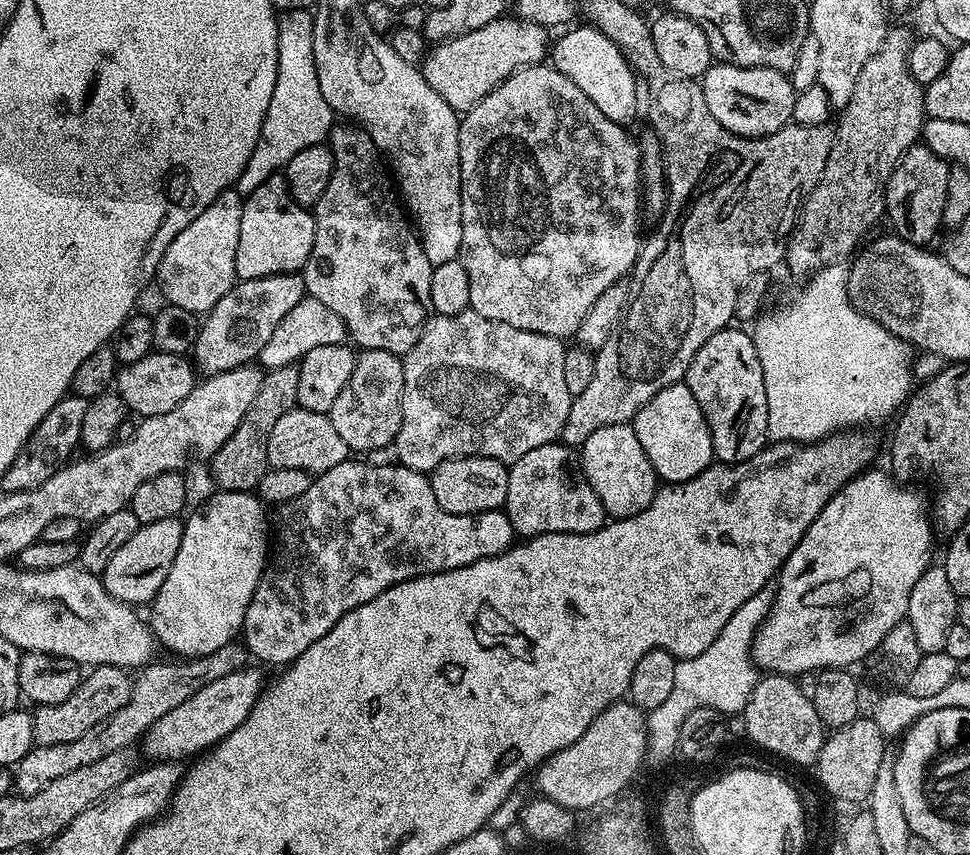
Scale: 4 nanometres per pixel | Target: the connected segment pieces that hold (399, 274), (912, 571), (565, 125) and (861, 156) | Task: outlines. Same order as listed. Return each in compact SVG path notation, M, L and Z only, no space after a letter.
M348 122L341 124L344 124L341 128L340 125L333 127L326 141L332 149L332 173L326 190L322 190L322 198L314 205L316 233L310 258L302 269L304 291L342 318L351 343L357 349L403 354L418 342L430 319L430 278L434 266L430 258L426 258L419 235L398 199L380 149L363 128Z
M872 471L861 472L859 476L846 481L840 487L839 492L834 493L830 502L824 504L818 518L814 518L812 525L806 530L806 534L802 534L802 538L790 554L790 558L786 558L786 562L780 567L778 579L774 584L772 610L752 640L752 663L756 665L757 669L793 678L800 678L803 672L809 672L809 674L823 672L825 668L847 669L852 666L848 664L856 664L859 660L866 659L871 652L873 655L874 650L879 649L883 639L886 638L887 632L894 629L896 624L906 620L910 606L910 590L914 590L914 582L918 582L918 578L922 578L922 574L933 563L932 528L934 529L934 524L930 519L929 505L928 508L924 505L923 498L912 489L912 486L901 486L887 471L884 471L885 473Z
M548 62L531 64L529 68L518 69L514 74L510 74L510 78L503 80L493 92L486 94L486 98L478 101L469 112L463 113L460 122L460 137L458 138L458 146L460 147L460 197L462 198L462 246L458 259L466 266L466 275L470 277L470 302L468 306L471 311L482 314L482 318L494 318L494 322L506 322L506 326L518 326L518 330L530 330L534 334L572 338L575 337L576 331L582 326L582 318L586 318L586 310L590 310L590 306L594 306L598 294L602 294L602 290L606 290L606 286L621 283L631 273L636 266L636 259L640 256L642 247L642 232L640 236L642 192L640 186L640 145L628 131L629 129L625 125L610 122L610 118L606 118L606 114L602 114L602 110L598 110L598 106L594 106L594 102L590 102L590 98L586 98L586 94L582 94L582 90L578 90L578 86L574 86L574 82L570 82L570 78L566 78L566 74L562 74Z
M893 27L886 34L882 46L874 50L874 58L862 66L862 74L858 74L858 82L854 82L854 94L850 94L850 102L839 113L840 125L835 125L830 158L826 158L822 178L808 193L796 226L786 241L786 265L790 275L808 278L828 264L843 261L843 256L851 257L861 247L860 239L879 220L885 219L884 203L890 174L894 174L898 162L908 153L909 148L921 139L926 119L924 88L908 69L908 55L912 50L913 39L913 33Z

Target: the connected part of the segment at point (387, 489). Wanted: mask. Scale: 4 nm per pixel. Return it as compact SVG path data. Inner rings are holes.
M349 458L319 473L306 494L298 494L298 498L279 509L276 541L273 544L271 541L270 555L254 590L254 598L250 598L242 629L244 647L255 659L257 656L261 660L261 665L291 664L346 613L378 598L378 594L390 586L415 576L470 566L470 562L505 552L514 543L507 512L480 512L477 516L450 514L438 506L432 481L425 473L410 470L399 462L363 464L360 460L363 459Z

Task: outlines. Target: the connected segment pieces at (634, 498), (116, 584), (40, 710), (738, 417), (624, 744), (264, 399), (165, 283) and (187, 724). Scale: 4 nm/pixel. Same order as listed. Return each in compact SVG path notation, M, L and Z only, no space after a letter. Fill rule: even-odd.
M631 423L594 430L579 449L578 467L594 494L598 494L605 513L612 518L633 516L646 510L658 487L654 466L650 466L650 458L646 458L646 450L642 450L642 442L638 442L638 434L634 434Z
M180 516L142 524L138 531L130 534L130 538L126 538L126 542L122 542L122 547L116 551L114 558L110 558L110 563L102 574L104 588L115 600L121 600L123 604L151 605L158 590L162 590L162 582L166 582L166 574L170 574L174 554L178 554L178 546L182 542L183 529L184 520Z
M101 664L89 672L91 673L87 673L81 679L79 686L65 702L39 705L35 709L32 717L32 734L33 741L38 746L77 741L82 734L90 730L90 727L97 725L129 700L132 680L125 669L114 667L112 664Z
M729 326L706 338L694 354L688 367L686 383L690 394L702 406L702 414L708 423L712 435L712 454L721 464L746 464L752 461L754 454L758 454L769 443L768 439L768 407L766 406L766 382L762 378L762 362L758 362L756 341L748 336L740 326Z
M627 699L617 700L590 722L586 734L582 734L578 742L566 746L566 750L558 750L558 754L538 765L534 772L536 788L540 791L537 793L569 810L593 809L596 800L615 792L628 776L632 776L636 761L640 760L640 751L645 746L641 741L641 729L645 725L645 713Z
M287 364L281 368L269 368L264 372L262 386L258 386L258 394L254 402L250 402L250 410L238 422L238 430L226 438L226 442L211 457L212 480L215 487L222 492L252 492L259 489L260 479L264 477L270 465L268 462L268 443L270 430L274 430L278 418L297 407L298 367Z
M235 190L218 194L218 198L214 198L214 202L210 202L210 206L206 206L206 210L202 210L202 214L198 214L198 218L194 218L194 222L190 222L190 226L186 226L186 230L182 230L178 238L174 238L174 242L170 242L170 246L166 246L166 254L162 254L158 262L154 280L155 283L160 283L160 292L168 304L182 306L182 310L190 310L197 314L207 314L229 292L233 284L237 283L236 255L238 233L242 227L243 205L244 197Z
M245 666L234 674L226 674L226 678L206 682L198 694L190 694L186 702L162 714L162 718L158 718L142 737L144 752L149 756L147 759L152 762L180 762L183 756L195 757L238 730L266 684L266 680L260 677L261 669L252 667Z

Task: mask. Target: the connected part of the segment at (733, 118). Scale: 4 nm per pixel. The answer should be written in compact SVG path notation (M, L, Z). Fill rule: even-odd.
M713 63L705 70L702 87L710 114L739 136L769 136L788 127L794 114L797 91L785 73L762 66L747 68L733 64Z

